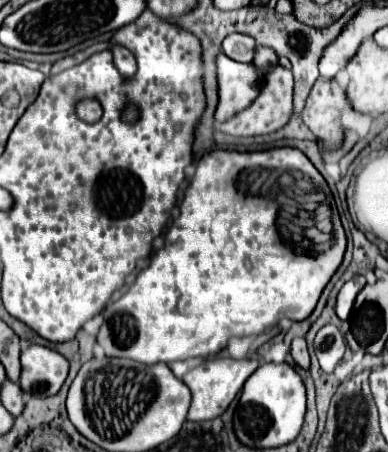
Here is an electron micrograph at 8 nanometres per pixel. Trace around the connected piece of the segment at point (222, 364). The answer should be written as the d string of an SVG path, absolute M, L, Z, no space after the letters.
M218 357L218 359L206 359L196 369L186 373L182 381L192 391L192 405L188 411L188 419L190 421L204 421L204 419L212 419L212 417L218 417L220 413L224 413L226 407L230 405L230 401L242 389L244 381L258 369L258 365L260 363L256 359L236 361L230 357Z

